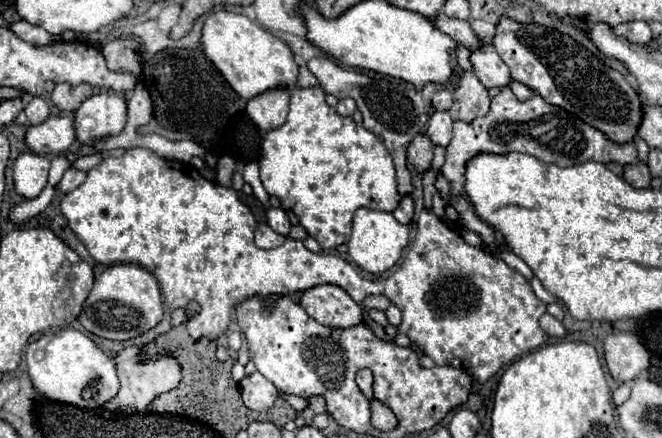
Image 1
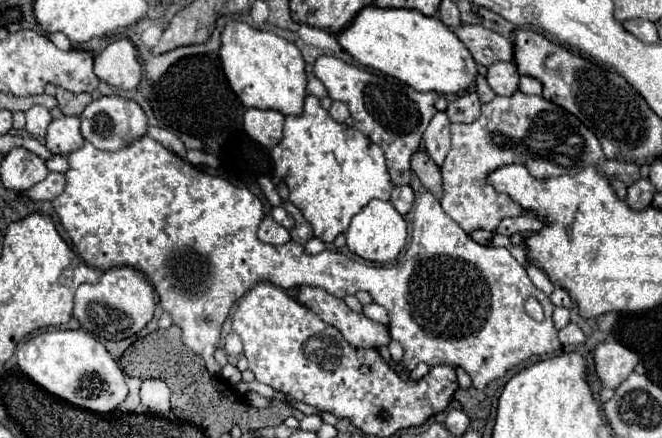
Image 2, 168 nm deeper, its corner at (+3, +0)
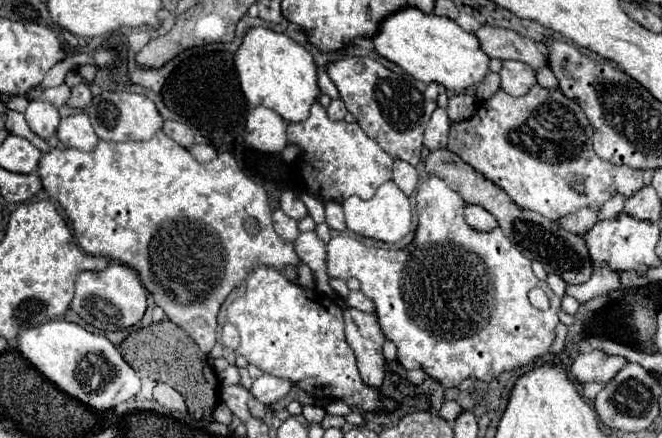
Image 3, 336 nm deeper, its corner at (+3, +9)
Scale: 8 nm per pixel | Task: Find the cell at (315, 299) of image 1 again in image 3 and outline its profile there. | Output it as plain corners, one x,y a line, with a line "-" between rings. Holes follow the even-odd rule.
337,300
345,318
347,344
353,348
361,378
369,386
381,386
385,376
383,342
387,340
375,314
365,314
349,308
343,300

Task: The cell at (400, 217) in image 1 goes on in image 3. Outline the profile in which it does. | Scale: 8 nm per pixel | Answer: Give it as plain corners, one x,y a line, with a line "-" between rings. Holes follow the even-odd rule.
397,160
393,166
393,182
401,188
403,194
411,196
417,186
417,170
411,164

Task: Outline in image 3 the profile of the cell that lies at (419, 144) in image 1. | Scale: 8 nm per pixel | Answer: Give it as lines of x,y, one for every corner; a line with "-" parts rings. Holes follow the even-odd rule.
449,150
429,152
429,156
425,158
425,172
429,176
437,176
437,178
445,180
445,184
451,190
457,190
465,198
467,204
477,204
477,206
483,206
485,210
489,210
497,218
497,222
499,222
501,230
505,232
505,236
509,238
509,242
513,242
513,246
517,246
517,250
527,254
531,260
539,260
547,272
559,274
569,284
583,284
593,274
593,264
589,260
585,240
579,234
571,234
571,232
563,230
561,226
557,226
557,222
547,220
545,216
541,216
537,212
521,210
499,186
495,186
493,182
483,178
479,172
475,172
471,166
467,166
453,152
449,152

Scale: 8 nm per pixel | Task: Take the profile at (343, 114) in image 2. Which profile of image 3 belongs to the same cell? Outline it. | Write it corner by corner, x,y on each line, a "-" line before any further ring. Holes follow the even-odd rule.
333,100
331,106
327,108
327,114
331,120
343,120
345,114
347,114
347,108
345,108
345,102
343,100

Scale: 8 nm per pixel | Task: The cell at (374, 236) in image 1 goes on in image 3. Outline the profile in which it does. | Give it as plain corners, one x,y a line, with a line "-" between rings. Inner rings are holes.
385,182
379,186
375,196
371,200
361,200
357,196
351,196
343,202
347,228
359,236
373,238
385,244
395,244
401,238
405,238
411,230
411,206
409,198
395,186
395,182

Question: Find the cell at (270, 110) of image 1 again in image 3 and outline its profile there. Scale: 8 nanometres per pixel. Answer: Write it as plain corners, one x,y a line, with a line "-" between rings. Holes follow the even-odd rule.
255,106
247,114
247,128
245,128
245,142
247,146
259,152
281,152
287,146
285,140
287,122
271,108

